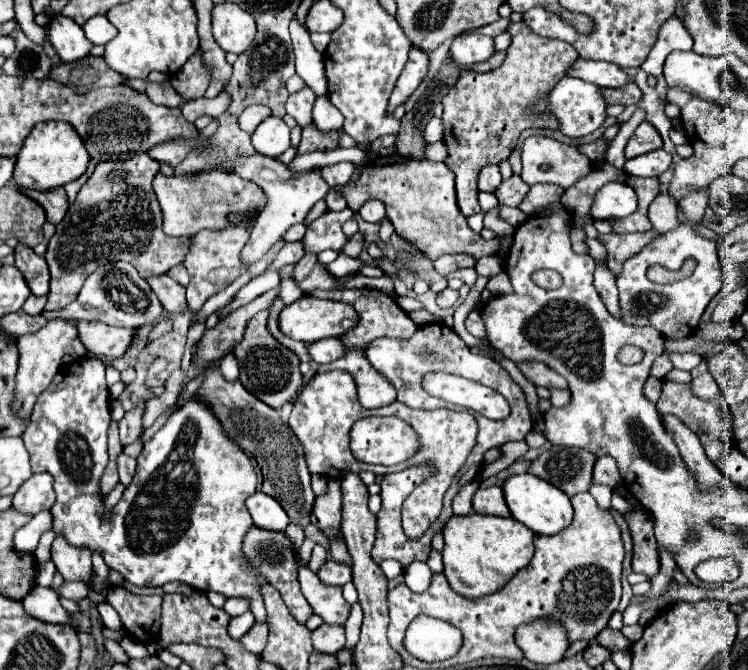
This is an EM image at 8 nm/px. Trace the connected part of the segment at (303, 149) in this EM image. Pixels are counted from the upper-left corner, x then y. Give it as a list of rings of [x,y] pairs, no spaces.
[[[308,124],[302,130],[302,142],[298,146],[296,154],[306,154],[306,152],[314,152],[314,150],[334,150],[338,146],[338,130],[324,134],[318,128],[314,128],[314,124]]]

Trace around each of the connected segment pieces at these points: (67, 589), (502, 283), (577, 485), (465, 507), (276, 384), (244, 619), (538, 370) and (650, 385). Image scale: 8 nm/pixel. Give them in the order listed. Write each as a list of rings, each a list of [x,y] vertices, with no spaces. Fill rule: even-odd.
[[[62,582],[60,588],[58,588],[60,596],[64,598],[70,598],[70,600],[80,600],[80,598],[86,598],[88,594],[88,586],[82,584],[82,582]]]
[[[507,273],[498,274],[497,276],[491,278],[486,285],[486,290],[490,290],[494,296],[498,296],[498,294],[512,294],[513,288],[510,283],[509,277]],[[498,288],[498,290],[496,290]],[[506,288],[506,290],[504,290]]]
[[[552,446],[528,468],[530,474],[554,484],[568,496],[586,492],[592,484],[592,468],[596,456],[582,448]]]
[[[472,480],[472,482],[468,482],[468,484],[456,494],[456,498],[454,498],[454,502],[452,502],[454,514],[464,516],[464,514],[470,514],[470,512],[472,512],[472,496],[474,496],[476,490],[478,490],[478,480]]]
[[[270,308],[258,312],[248,322],[244,340],[234,348],[234,356],[240,364],[240,382],[244,384],[244,388],[248,388],[248,392],[252,392],[264,404],[268,404],[272,408],[280,408],[302,386],[302,376],[300,376],[300,368],[298,368],[300,360],[292,350],[282,346],[268,332],[268,316],[270,316]]]
[[[244,612],[242,616],[236,616],[230,620],[228,624],[228,634],[234,638],[234,640],[240,640],[250,628],[254,626],[254,616],[250,612]]]
[[[522,362],[522,364],[518,364],[518,368],[524,374],[524,378],[530,380],[534,386],[568,390],[568,382],[542,362]]]
[[[650,376],[650,378],[644,382],[644,396],[646,396],[650,402],[658,402],[660,388],[662,388],[662,382],[660,382],[658,378]]]

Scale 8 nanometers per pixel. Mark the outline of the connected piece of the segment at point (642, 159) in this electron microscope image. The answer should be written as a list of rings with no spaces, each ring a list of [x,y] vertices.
[[[654,150],[650,154],[632,158],[624,164],[624,172],[630,176],[640,176],[640,178],[658,178],[668,170],[672,164],[672,156],[666,150]]]

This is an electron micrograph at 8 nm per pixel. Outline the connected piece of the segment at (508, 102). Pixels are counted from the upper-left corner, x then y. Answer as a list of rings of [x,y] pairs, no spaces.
[[[510,22],[506,32],[512,36],[512,44],[506,50],[504,64],[488,74],[462,72],[454,88],[442,100],[444,142],[448,148],[444,164],[456,176],[458,206],[464,216],[480,212],[476,180],[482,166],[508,160],[522,130],[532,126],[558,128],[552,116],[526,118],[524,108],[528,108],[536,96],[550,92],[560,82],[560,78],[566,76],[570,64],[578,58],[578,52],[570,44],[564,44],[564,40],[540,38],[524,22]]]

